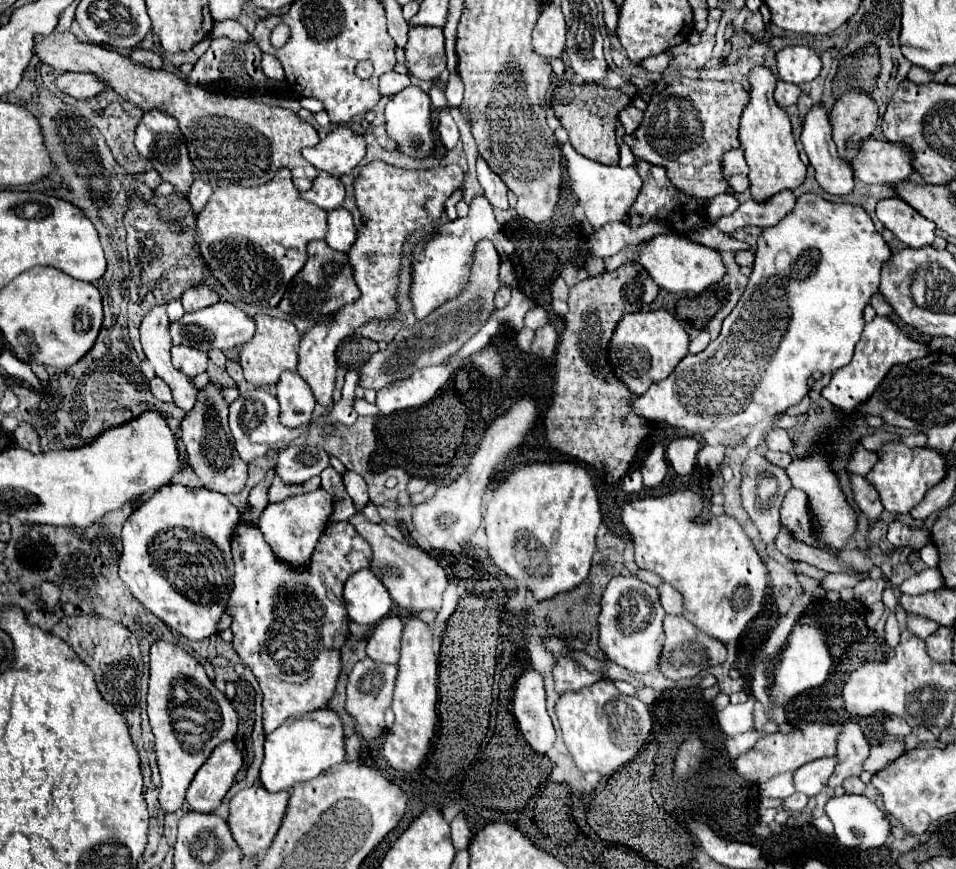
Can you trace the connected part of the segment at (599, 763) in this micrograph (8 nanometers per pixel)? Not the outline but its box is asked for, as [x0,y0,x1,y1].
[556,680,654,788]

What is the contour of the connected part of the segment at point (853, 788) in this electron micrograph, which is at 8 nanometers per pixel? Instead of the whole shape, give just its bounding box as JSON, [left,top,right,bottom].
[844,776,866,794]

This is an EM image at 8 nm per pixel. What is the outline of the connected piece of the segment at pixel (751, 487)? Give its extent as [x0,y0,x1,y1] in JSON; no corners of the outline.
[742,450,792,544]

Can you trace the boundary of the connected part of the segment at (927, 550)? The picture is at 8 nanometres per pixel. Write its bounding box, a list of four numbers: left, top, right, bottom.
[919,542,939,568]

